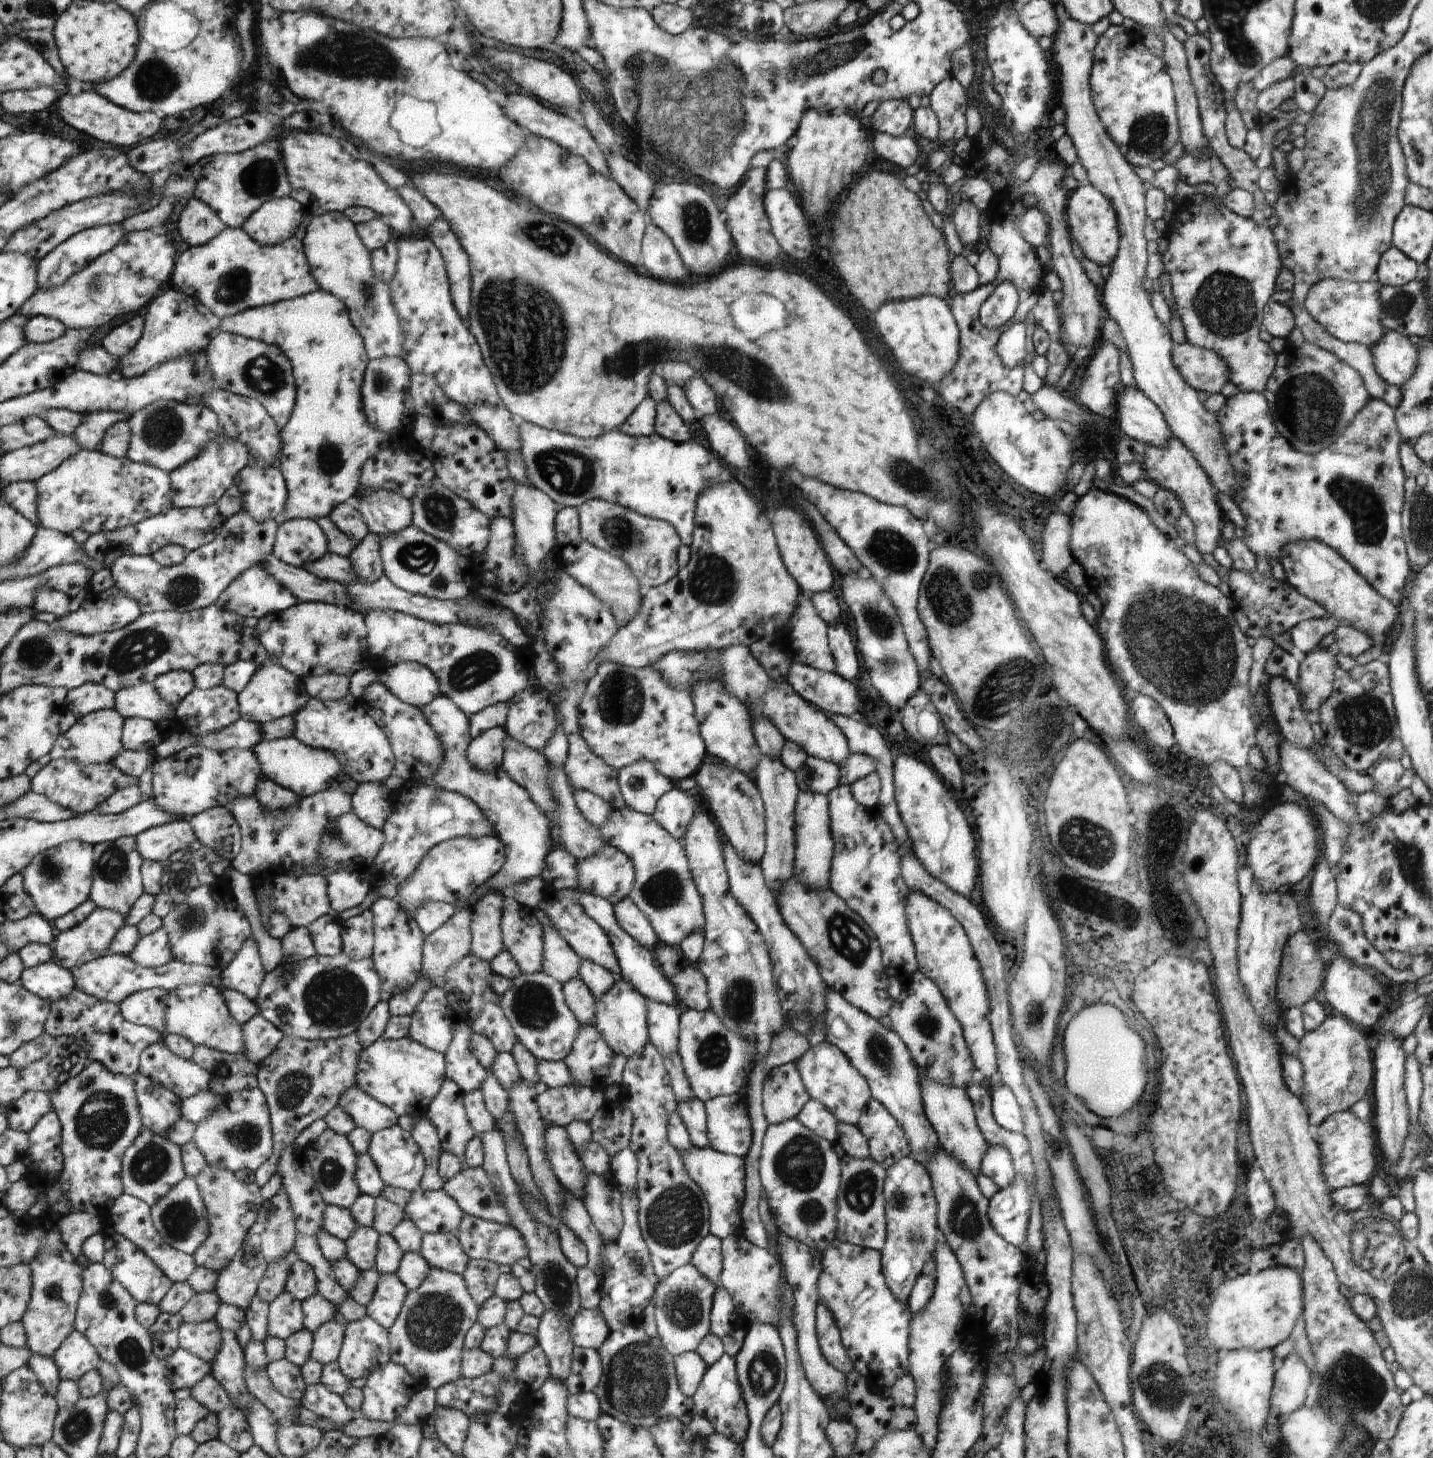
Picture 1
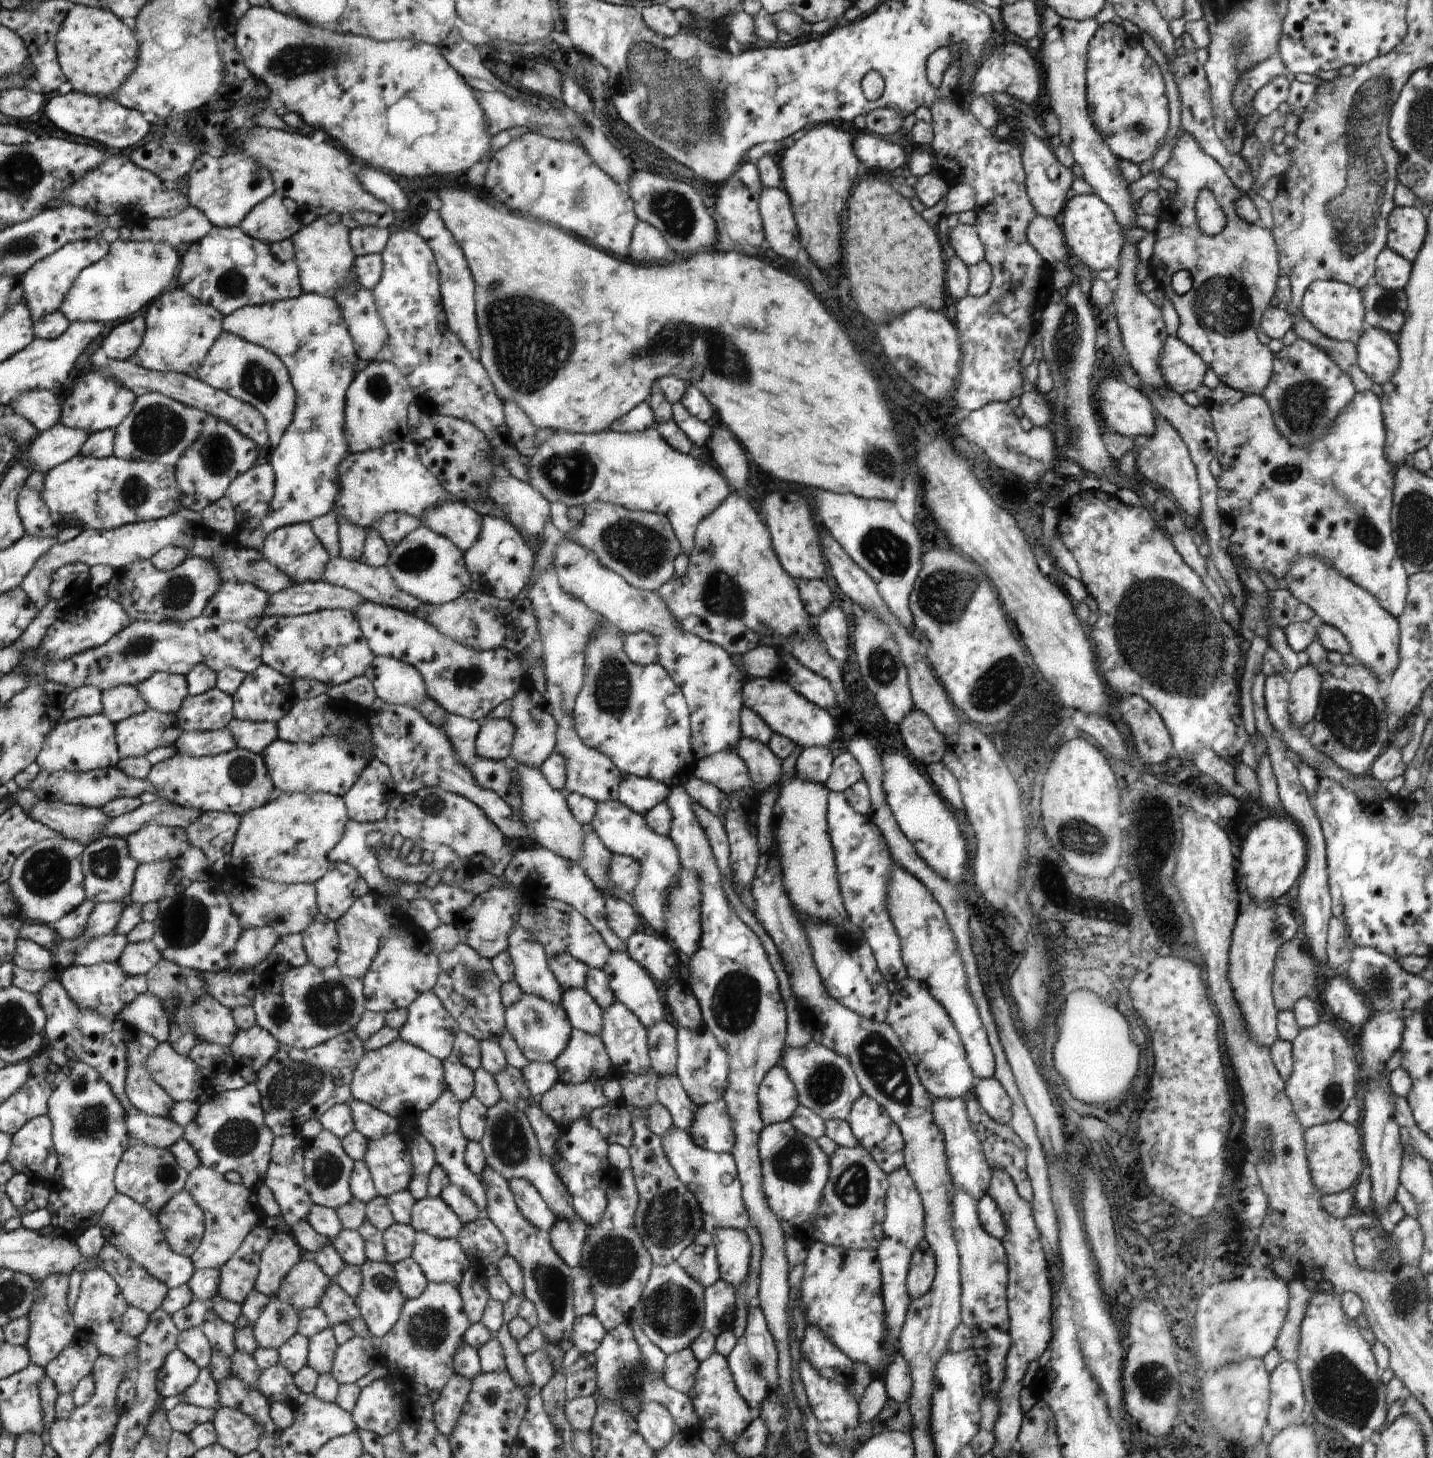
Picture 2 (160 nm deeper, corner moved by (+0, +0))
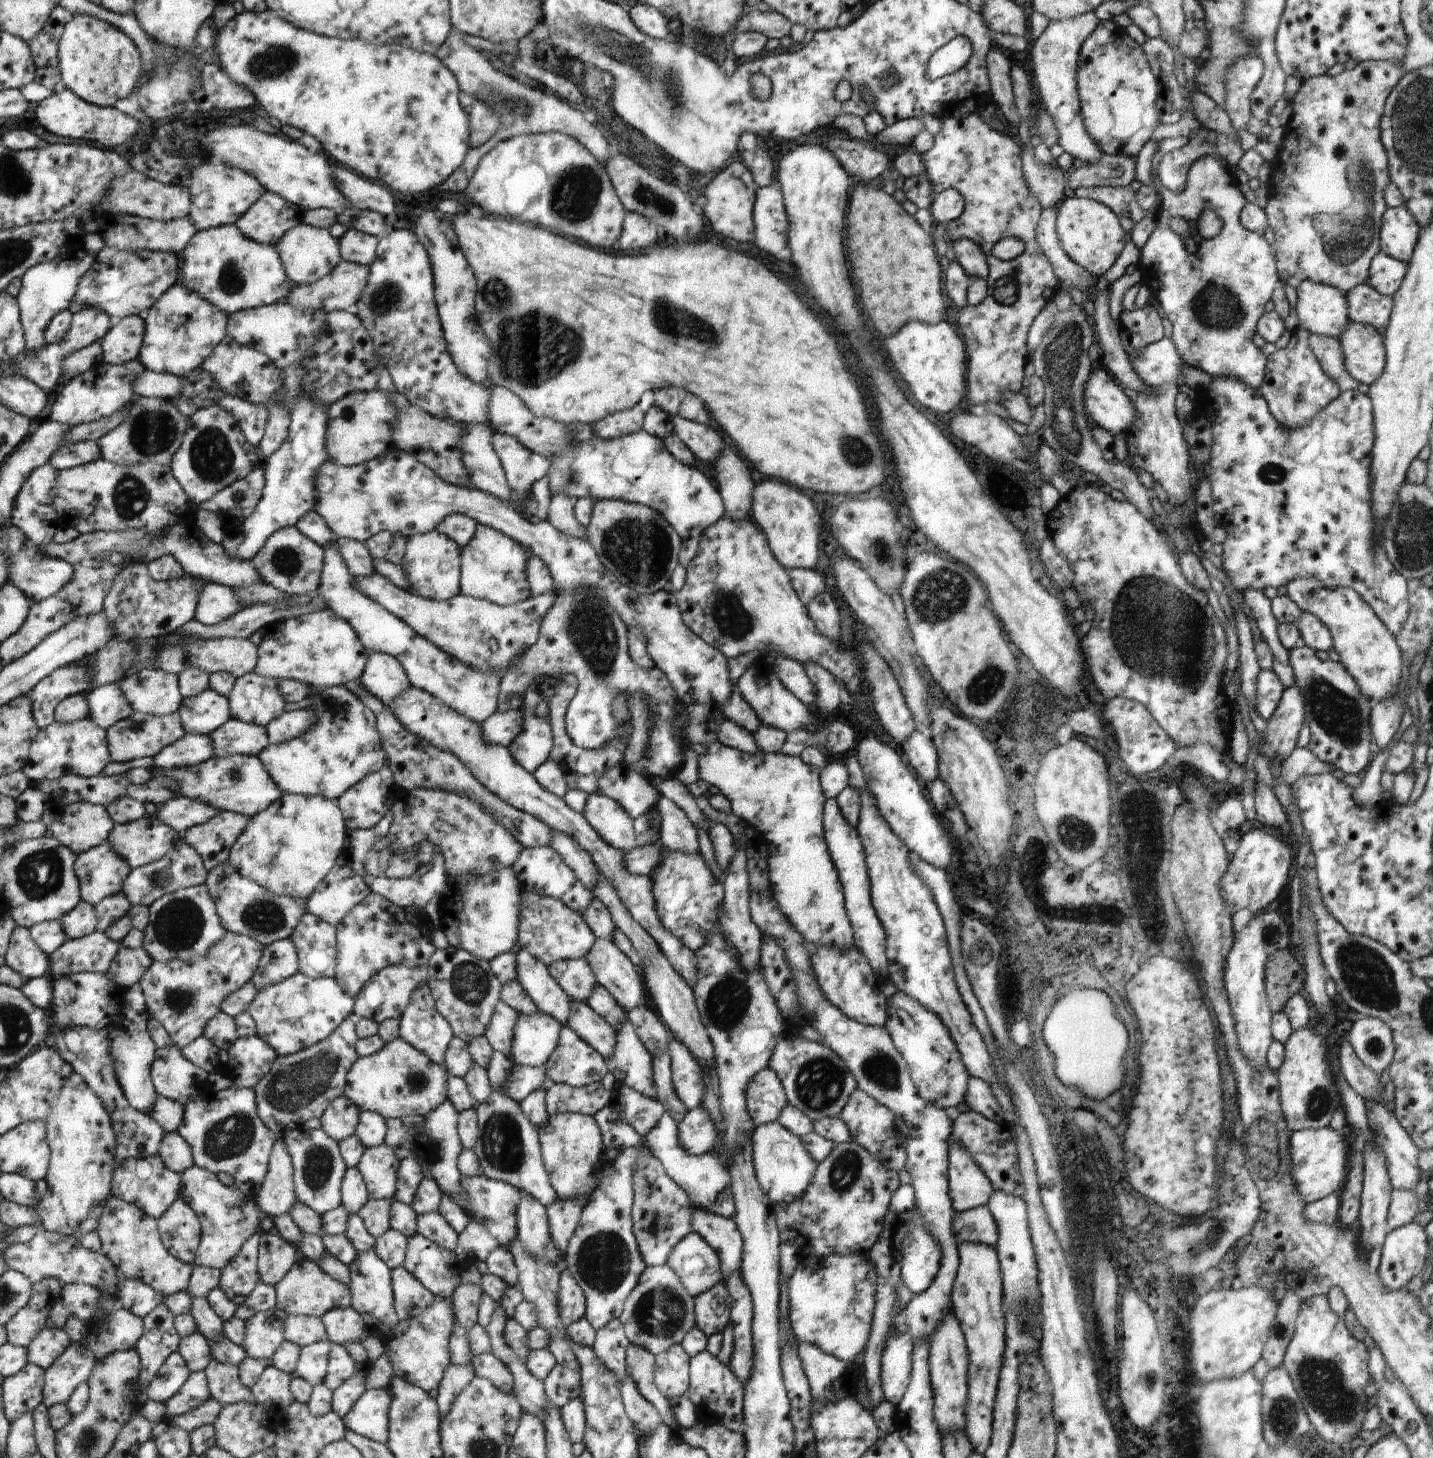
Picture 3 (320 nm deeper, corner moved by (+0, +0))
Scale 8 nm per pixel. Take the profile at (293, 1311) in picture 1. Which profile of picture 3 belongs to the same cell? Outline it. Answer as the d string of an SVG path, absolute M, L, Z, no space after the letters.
M274 1308L260 1311L245 1321L245 1335L241 1347L246 1357L263 1361L271 1359L278 1346L285 1341L283 1322L287 1312Z

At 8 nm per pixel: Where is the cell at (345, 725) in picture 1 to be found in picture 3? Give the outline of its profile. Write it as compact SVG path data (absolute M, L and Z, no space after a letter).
M313 706L305 709L284 712L277 719L271 720L266 726L268 743L277 745L298 738L306 732L318 716L313 711Z

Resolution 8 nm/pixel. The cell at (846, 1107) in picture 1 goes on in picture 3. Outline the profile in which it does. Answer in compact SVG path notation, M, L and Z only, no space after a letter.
M782 1035L773 1048L769 1067L782 1083L787 1104L803 1112L812 1122L840 1116L849 1096L857 1090L857 1081L848 1064L828 1045L802 1036Z

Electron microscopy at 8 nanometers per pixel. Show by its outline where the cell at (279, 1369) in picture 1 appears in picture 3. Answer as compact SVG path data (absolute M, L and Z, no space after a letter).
M268 1365L251 1388L255 1402L263 1404L266 1409L270 1406L278 1406L281 1410L285 1410L295 1400L289 1387L291 1377L274 1365Z

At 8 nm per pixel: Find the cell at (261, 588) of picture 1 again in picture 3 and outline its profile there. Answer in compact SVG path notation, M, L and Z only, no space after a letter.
M215 582L201 586L194 619L205 625L215 625L242 610L233 588Z

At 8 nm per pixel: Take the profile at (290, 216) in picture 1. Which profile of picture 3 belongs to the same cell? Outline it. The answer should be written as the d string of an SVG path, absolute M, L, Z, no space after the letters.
M266 191L235 225L260 244L276 245L291 228L303 222L305 209Z

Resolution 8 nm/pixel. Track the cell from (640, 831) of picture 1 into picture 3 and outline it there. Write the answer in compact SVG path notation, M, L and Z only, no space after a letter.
M595 785L586 790L587 801L582 814L602 836L606 844L628 852L637 846L633 817L611 797L595 792Z

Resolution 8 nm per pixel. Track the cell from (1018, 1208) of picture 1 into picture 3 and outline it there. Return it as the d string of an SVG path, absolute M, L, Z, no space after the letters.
M976 1207L953 1216L953 1231L958 1243L980 1243L995 1248L998 1229L988 1207Z

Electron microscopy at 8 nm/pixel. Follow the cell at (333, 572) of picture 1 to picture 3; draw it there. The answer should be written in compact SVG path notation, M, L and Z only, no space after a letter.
M377 572L371 577L356 578L356 582L360 591L389 609L439 649L457 657L470 668L489 673L500 680L504 678L509 665L540 638L541 624L556 599L555 590L550 590L530 596L520 603L504 606L458 593L448 600L435 601L402 590Z

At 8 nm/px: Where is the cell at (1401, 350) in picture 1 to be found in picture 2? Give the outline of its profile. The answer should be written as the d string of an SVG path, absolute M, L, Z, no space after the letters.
M1369 327L1360 335L1356 348L1360 370L1374 384L1389 383L1398 368L1396 337L1382 329Z

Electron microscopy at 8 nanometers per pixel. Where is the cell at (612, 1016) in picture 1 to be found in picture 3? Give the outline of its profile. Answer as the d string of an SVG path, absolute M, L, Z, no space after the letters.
M627 1018L616 1032L617 1043L612 1056L605 1062L607 1069L612 1072L617 1083L625 1084L660 1102L657 1085L653 1079L653 1054L645 1047L637 1029Z

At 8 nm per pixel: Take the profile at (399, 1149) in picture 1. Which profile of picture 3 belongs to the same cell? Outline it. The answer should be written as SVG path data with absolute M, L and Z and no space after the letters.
M385 1142L379 1147L365 1148L356 1168L362 1174L367 1191L372 1199L394 1199L397 1186L397 1168L399 1160L395 1156L395 1150Z

